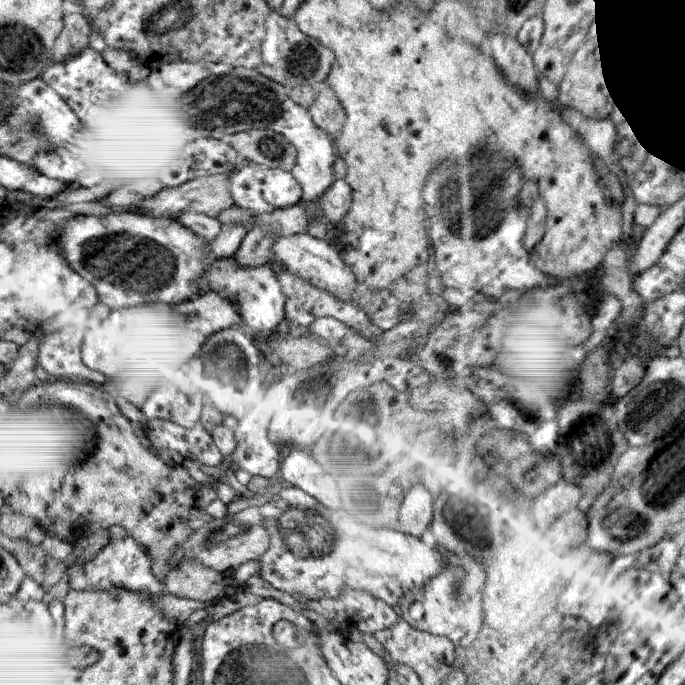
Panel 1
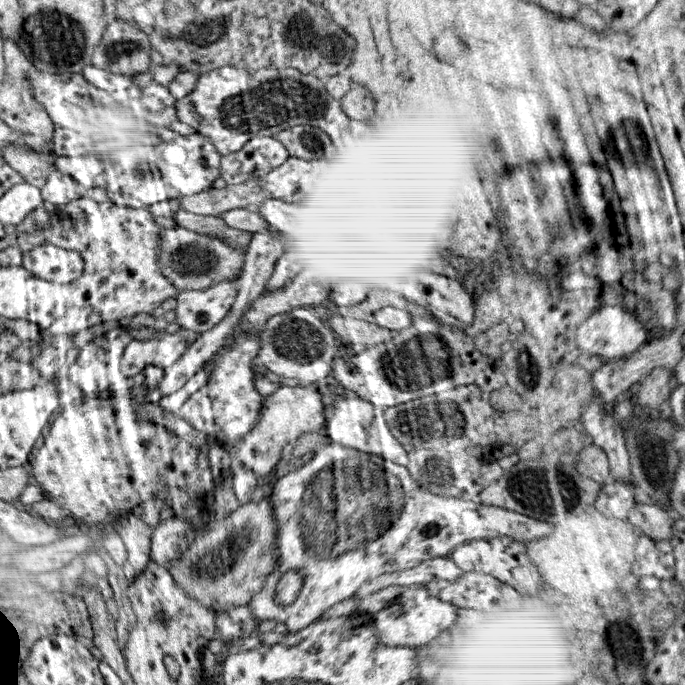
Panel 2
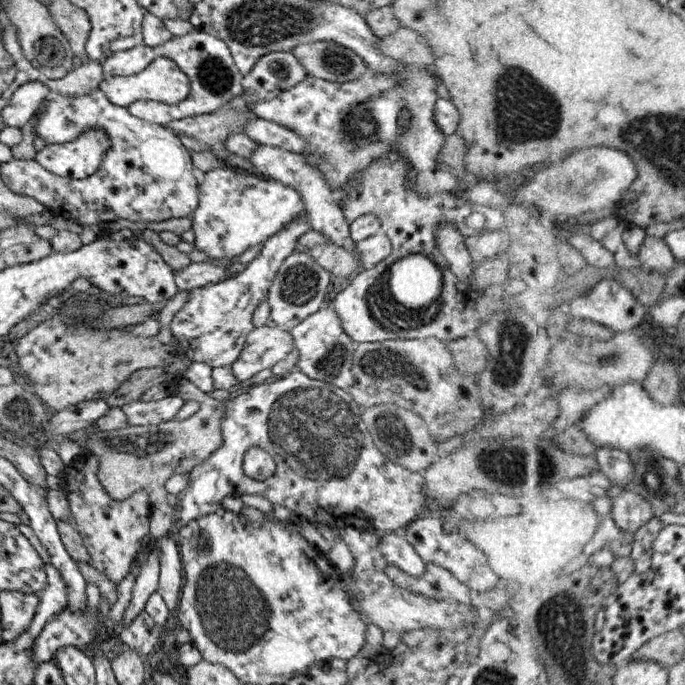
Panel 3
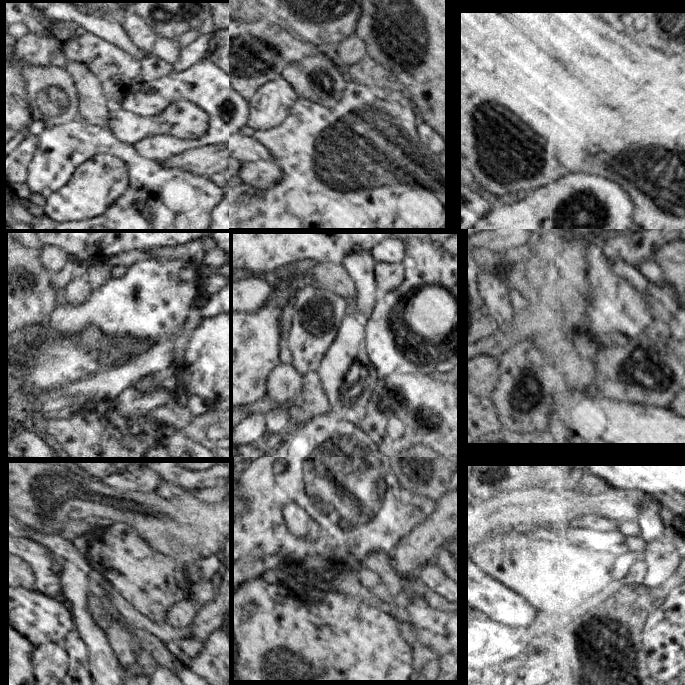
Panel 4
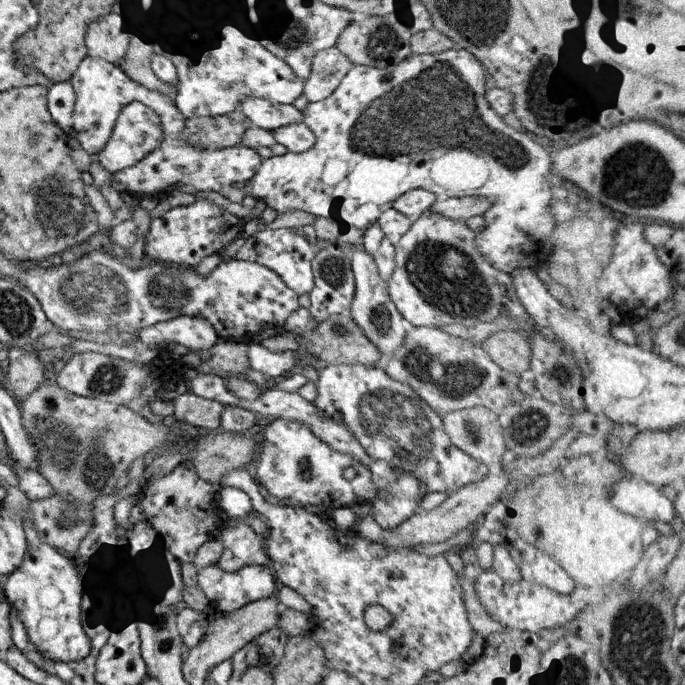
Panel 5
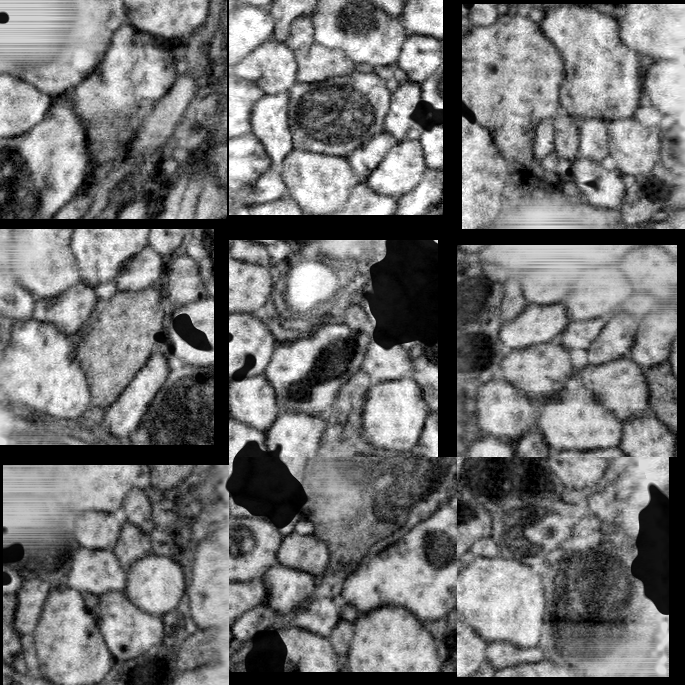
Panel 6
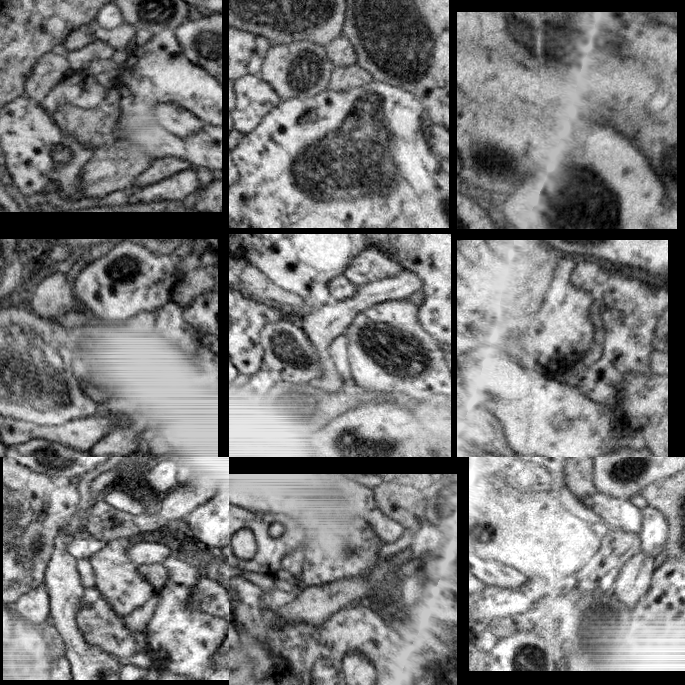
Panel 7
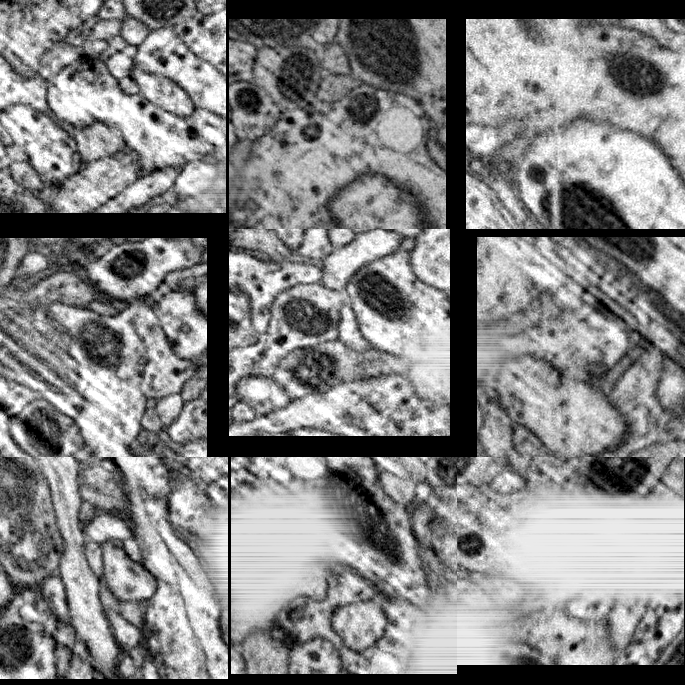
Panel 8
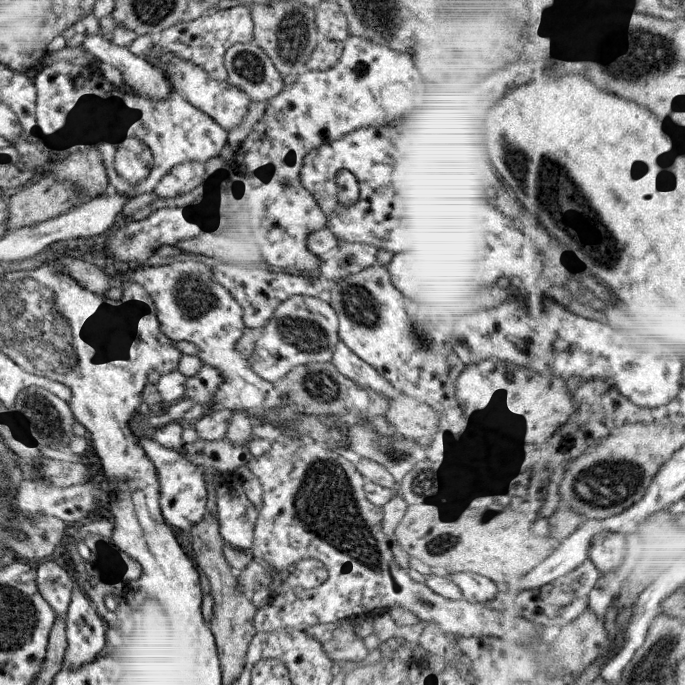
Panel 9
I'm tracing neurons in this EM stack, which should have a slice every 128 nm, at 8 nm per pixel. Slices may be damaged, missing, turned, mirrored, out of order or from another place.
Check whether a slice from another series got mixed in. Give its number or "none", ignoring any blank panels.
6

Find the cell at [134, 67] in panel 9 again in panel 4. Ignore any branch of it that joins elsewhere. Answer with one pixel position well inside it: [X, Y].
[245, 148]

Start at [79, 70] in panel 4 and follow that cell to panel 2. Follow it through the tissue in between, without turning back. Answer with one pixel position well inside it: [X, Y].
[14, 105]

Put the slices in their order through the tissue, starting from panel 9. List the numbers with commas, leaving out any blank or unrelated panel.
9, 8, 7, 5, 4, 3, 2, 1

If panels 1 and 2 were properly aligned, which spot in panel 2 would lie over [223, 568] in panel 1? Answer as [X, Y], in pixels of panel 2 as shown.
[249, 592]

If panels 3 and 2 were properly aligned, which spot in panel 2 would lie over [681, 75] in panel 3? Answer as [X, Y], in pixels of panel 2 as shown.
[627, 76]

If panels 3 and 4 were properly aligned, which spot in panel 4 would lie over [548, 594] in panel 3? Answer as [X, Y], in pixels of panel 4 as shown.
[588, 618]

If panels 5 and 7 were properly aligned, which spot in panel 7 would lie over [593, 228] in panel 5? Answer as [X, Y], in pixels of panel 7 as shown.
[531, 271]

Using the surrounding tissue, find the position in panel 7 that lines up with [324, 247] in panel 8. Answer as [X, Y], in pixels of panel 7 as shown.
[316, 291]

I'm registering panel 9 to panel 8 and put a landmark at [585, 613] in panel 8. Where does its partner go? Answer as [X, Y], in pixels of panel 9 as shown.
[550, 610]

